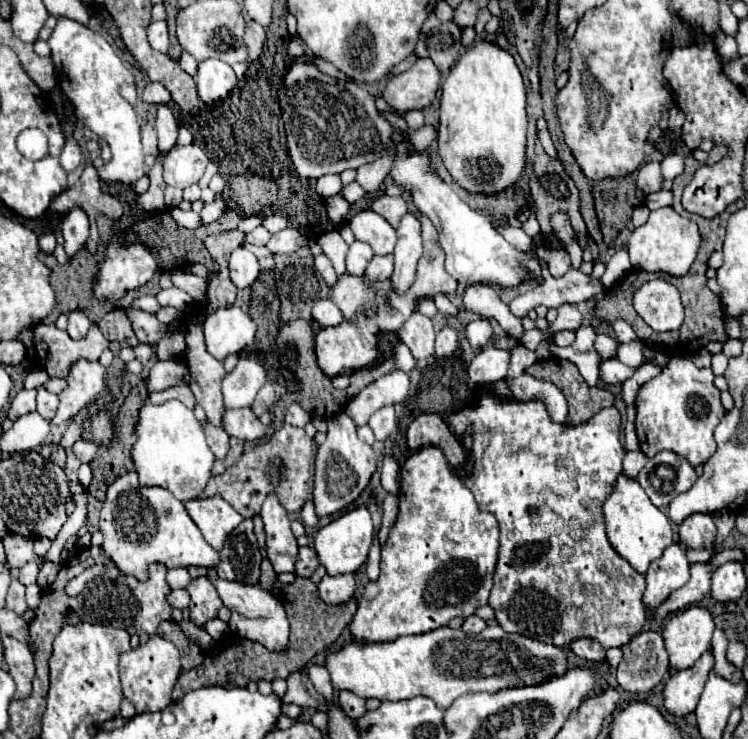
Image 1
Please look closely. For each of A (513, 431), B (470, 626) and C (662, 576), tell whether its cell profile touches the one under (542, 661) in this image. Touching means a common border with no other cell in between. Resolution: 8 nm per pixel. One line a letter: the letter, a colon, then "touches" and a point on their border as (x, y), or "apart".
A: touches (527, 636)
B: touches (472, 632)
C: apart

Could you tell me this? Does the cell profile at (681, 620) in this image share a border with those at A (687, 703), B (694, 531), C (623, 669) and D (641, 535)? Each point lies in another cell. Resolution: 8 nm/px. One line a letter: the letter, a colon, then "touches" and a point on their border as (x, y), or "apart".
A: touches (690, 666)
B: apart
C: touches (665, 650)
D: apart

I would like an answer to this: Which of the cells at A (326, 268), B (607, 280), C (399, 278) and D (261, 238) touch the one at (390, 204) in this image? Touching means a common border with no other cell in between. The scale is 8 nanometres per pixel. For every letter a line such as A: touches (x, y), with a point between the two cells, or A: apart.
A: apart
B: apart
C: touches (401, 219)
D: apart

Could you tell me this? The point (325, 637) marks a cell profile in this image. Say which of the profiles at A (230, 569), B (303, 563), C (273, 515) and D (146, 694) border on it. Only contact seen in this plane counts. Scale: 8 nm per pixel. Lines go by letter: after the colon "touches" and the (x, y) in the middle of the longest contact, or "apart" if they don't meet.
A: touches (260, 570)
B: touches (303, 577)
C: touches (271, 564)
D: touches (174, 686)

